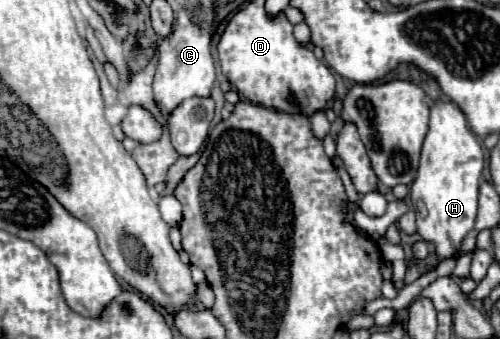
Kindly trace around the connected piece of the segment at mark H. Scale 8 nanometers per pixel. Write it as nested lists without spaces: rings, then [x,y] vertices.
[[[446,98],[438,100],[430,108],[430,130],[422,146],[416,180],[410,188],[418,234],[434,244],[438,260],[456,256],[460,252],[460,242],[476,222],[482,166],[482,146],[476,134],[468,128],[462,110]]]

